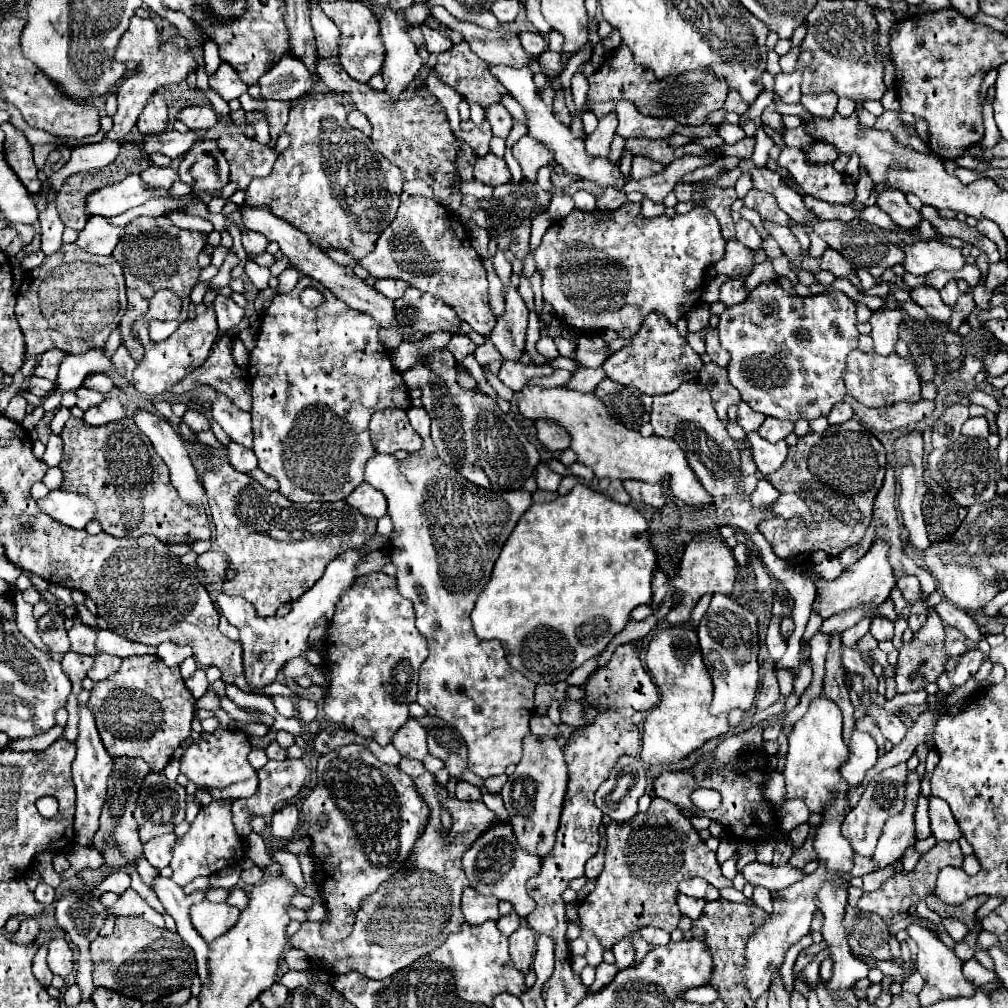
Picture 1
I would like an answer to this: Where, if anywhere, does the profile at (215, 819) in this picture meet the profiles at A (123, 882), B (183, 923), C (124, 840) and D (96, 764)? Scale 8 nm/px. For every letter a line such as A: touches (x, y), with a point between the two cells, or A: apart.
A: apart
B: touches (176, 883)
C: apart
D: apart

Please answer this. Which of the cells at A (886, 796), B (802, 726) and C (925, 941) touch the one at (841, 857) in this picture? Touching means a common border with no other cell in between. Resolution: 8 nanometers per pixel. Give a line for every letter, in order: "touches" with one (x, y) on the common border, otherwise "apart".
A: touches (842, 833)
B: touches (833, 799)
C: apart

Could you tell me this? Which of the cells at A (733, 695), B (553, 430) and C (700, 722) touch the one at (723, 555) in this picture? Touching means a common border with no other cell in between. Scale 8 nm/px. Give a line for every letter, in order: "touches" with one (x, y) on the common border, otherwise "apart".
A: touches (722, 594)
B: apart
C: touches (677, 624)

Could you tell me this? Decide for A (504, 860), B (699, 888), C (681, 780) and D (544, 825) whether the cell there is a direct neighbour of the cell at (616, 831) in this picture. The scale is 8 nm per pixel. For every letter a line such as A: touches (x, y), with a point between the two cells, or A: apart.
A: apart
B: touches (693, 878)
C: touches (668, 801)
D: apart

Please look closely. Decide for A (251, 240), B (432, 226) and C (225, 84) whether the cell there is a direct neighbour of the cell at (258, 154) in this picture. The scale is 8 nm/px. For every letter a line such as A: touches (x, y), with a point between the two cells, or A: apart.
A: apart
B: apart
C: apart

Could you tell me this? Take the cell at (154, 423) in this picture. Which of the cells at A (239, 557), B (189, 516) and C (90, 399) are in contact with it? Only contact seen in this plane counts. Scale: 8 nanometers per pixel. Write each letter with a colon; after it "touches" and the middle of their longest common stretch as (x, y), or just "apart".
A: touches (205, 491)
B: touches (165, 463)
C: apart

